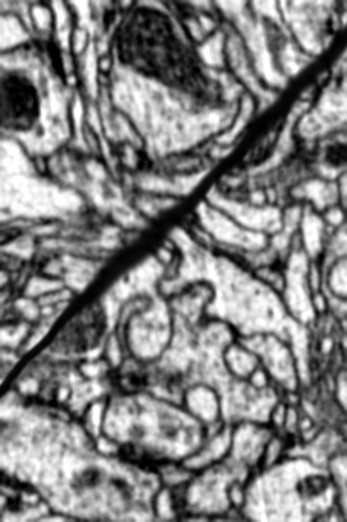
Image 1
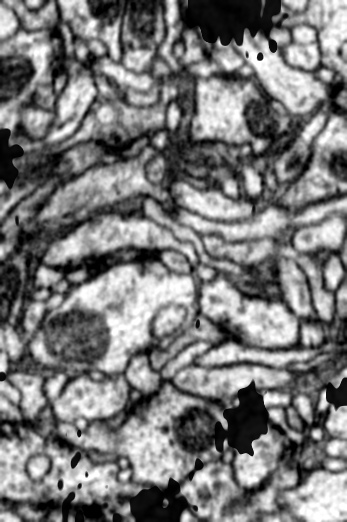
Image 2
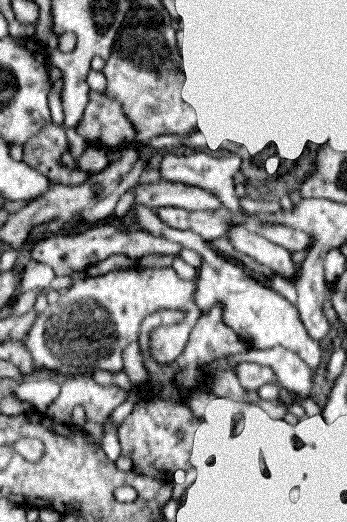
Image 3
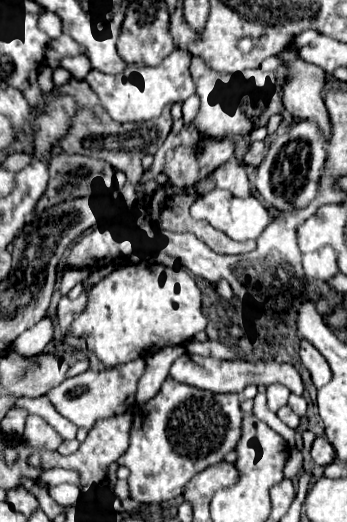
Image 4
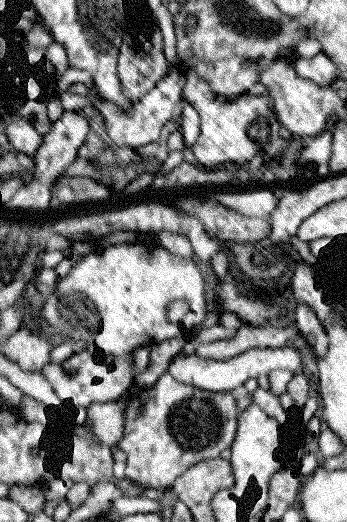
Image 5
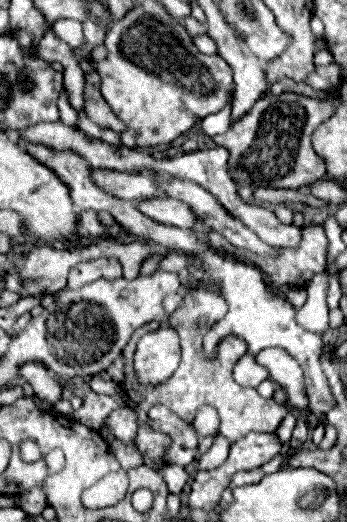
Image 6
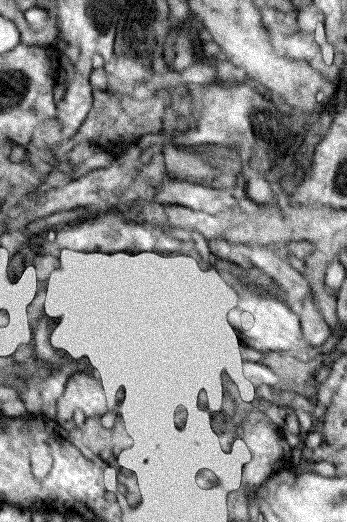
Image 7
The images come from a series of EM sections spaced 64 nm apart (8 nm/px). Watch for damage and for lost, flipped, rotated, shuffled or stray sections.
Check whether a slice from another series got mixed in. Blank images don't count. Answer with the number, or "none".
none

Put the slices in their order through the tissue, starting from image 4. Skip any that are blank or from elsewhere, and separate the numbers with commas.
4, 5, 2, 7, 3, 1, 6

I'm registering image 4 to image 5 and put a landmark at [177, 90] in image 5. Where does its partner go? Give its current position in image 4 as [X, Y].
[182, 65]

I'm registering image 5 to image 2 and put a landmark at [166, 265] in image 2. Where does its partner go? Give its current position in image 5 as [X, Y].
[167, 250]

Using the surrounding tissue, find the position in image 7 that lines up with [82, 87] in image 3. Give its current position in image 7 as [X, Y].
[85, 87]

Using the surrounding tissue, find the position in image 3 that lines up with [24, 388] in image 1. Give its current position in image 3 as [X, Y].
[35, 404]

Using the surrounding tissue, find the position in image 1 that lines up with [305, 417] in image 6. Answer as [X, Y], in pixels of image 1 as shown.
[294, 407]

